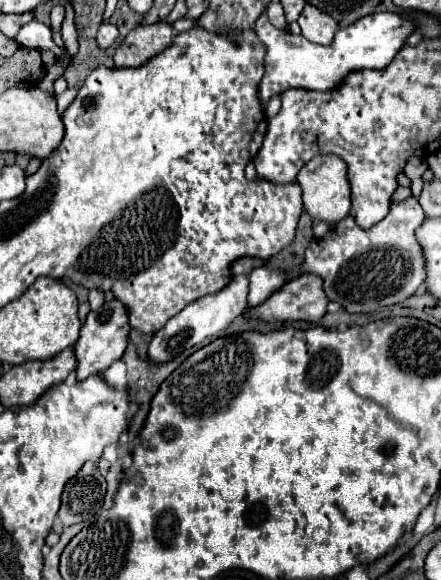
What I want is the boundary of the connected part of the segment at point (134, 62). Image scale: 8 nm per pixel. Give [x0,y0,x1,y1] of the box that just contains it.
[113,21,175,67]

